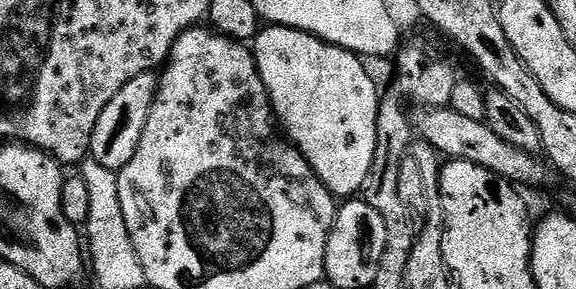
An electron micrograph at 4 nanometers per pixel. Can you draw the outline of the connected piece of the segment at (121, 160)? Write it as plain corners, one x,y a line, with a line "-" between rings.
147,71
134,81
126,81
118,93
114,93
114,101
102,109
102,117
98,117
98,125
94,125
90,158
98,161
98,165
106,165
106,169
119,172
130,165
130,157
138,153
138,145
142,141
142,129
146,129
146,121
150,117
150,109
156,100
160,88
160,75
156,71

